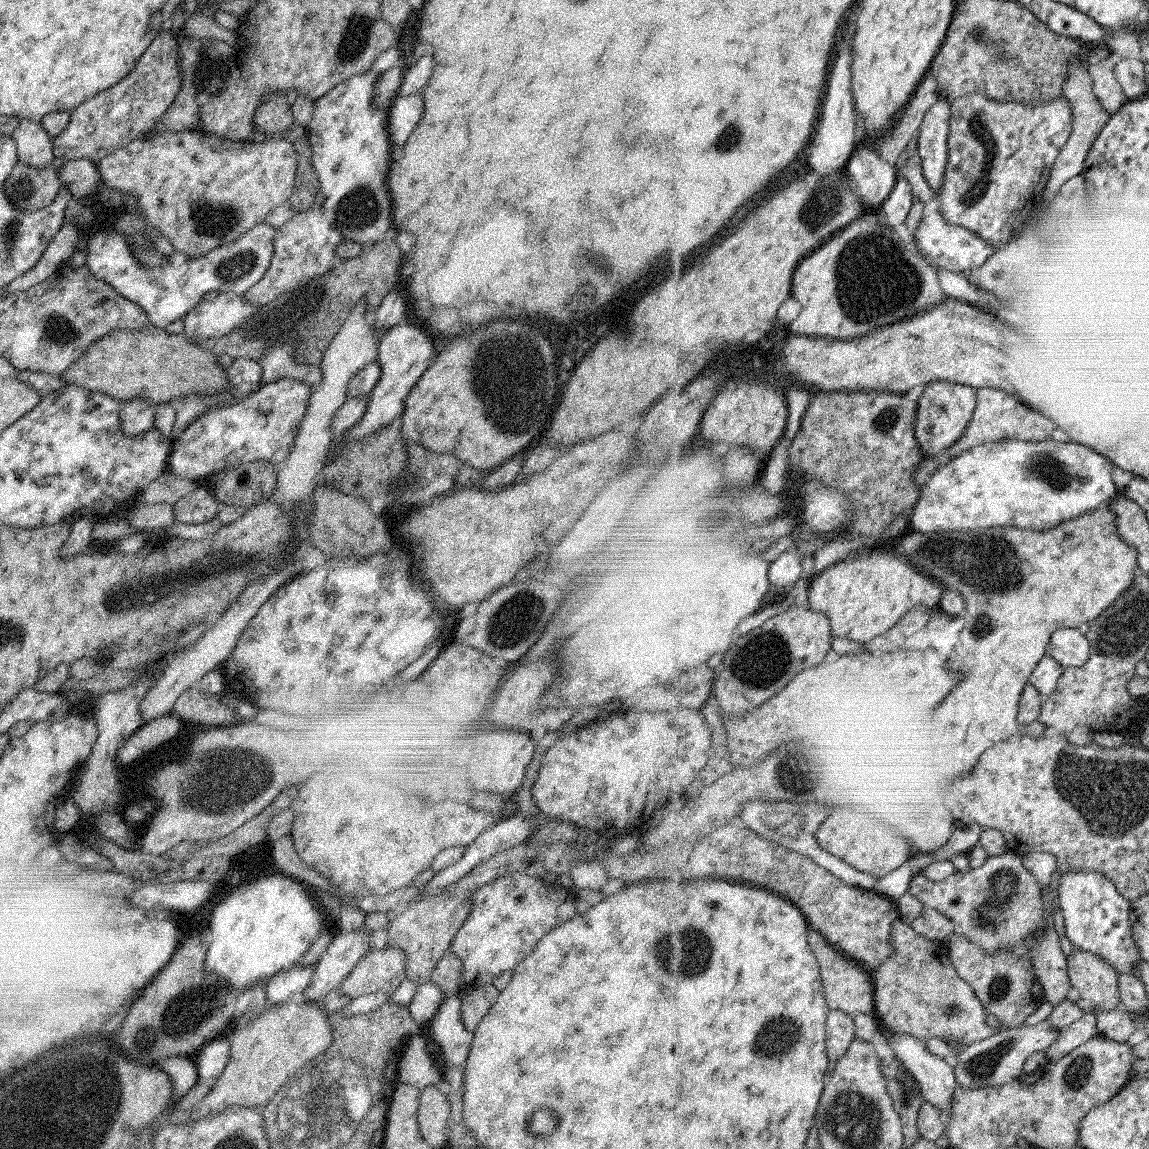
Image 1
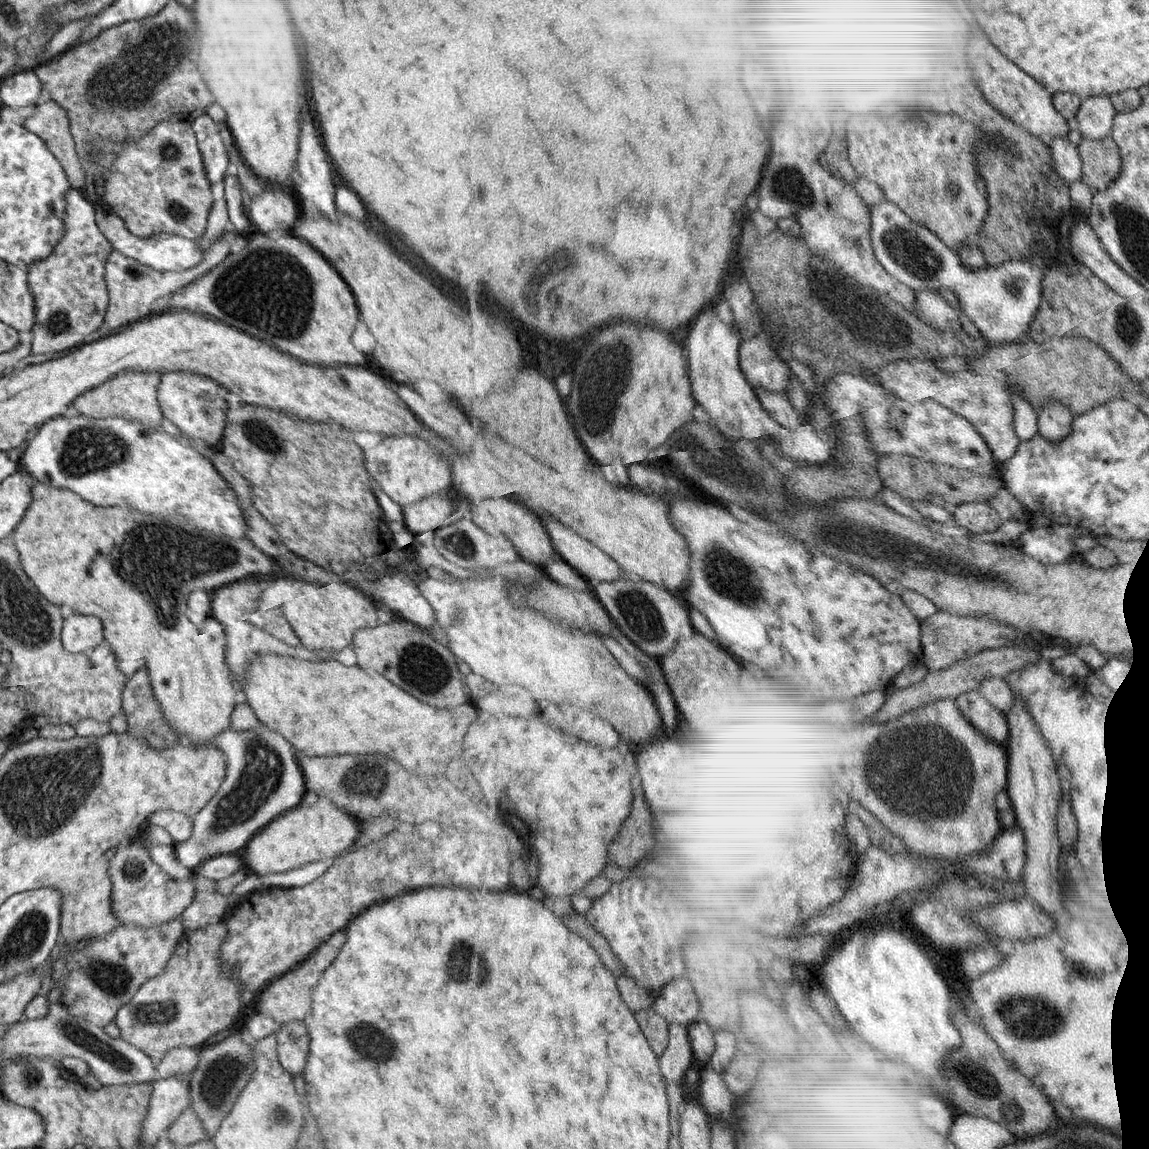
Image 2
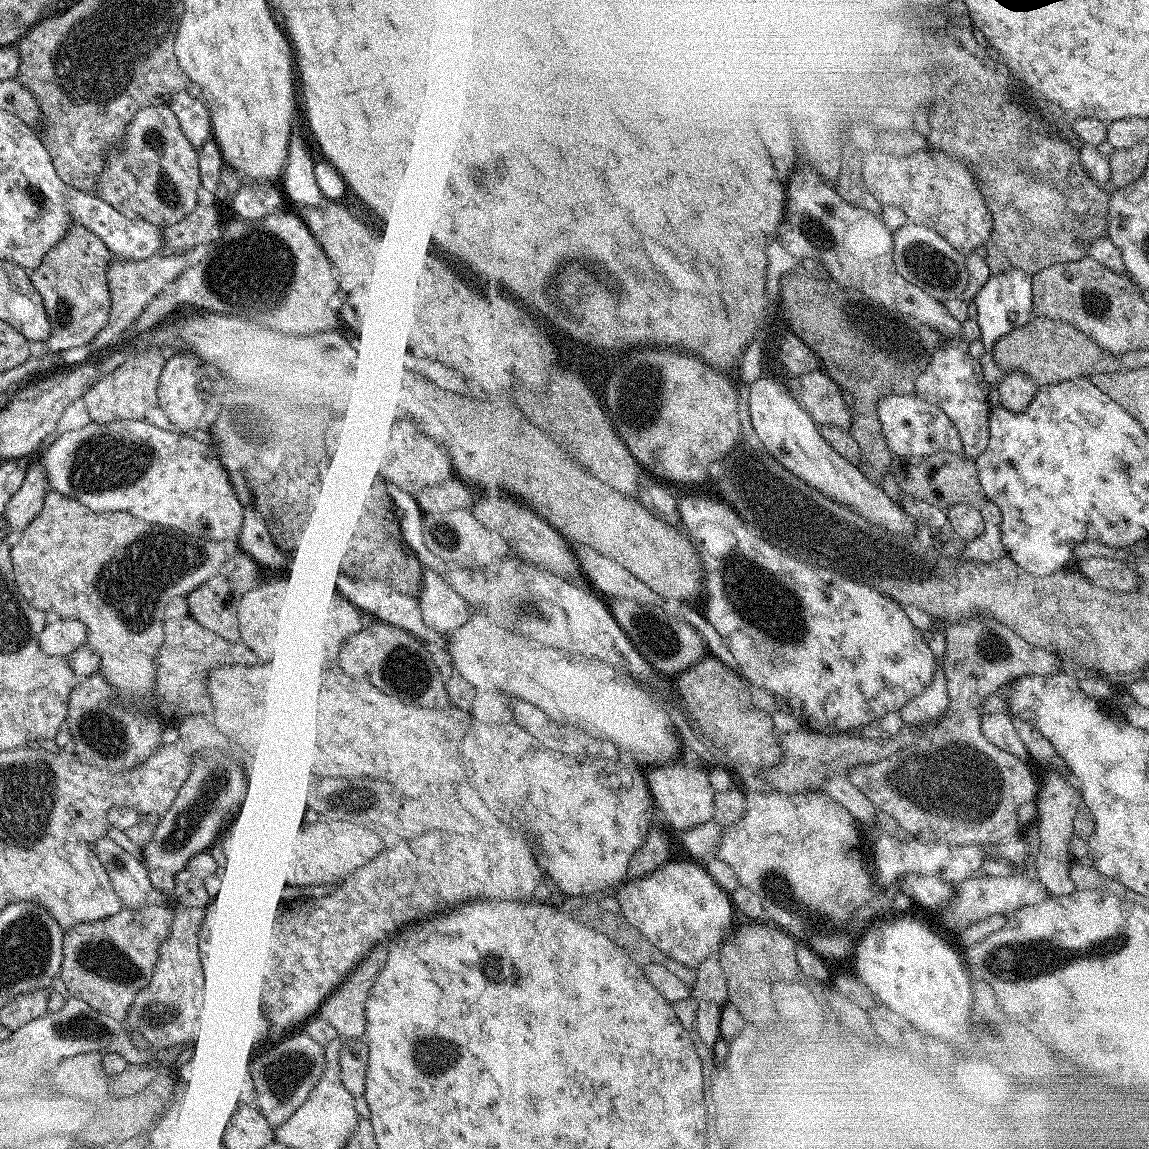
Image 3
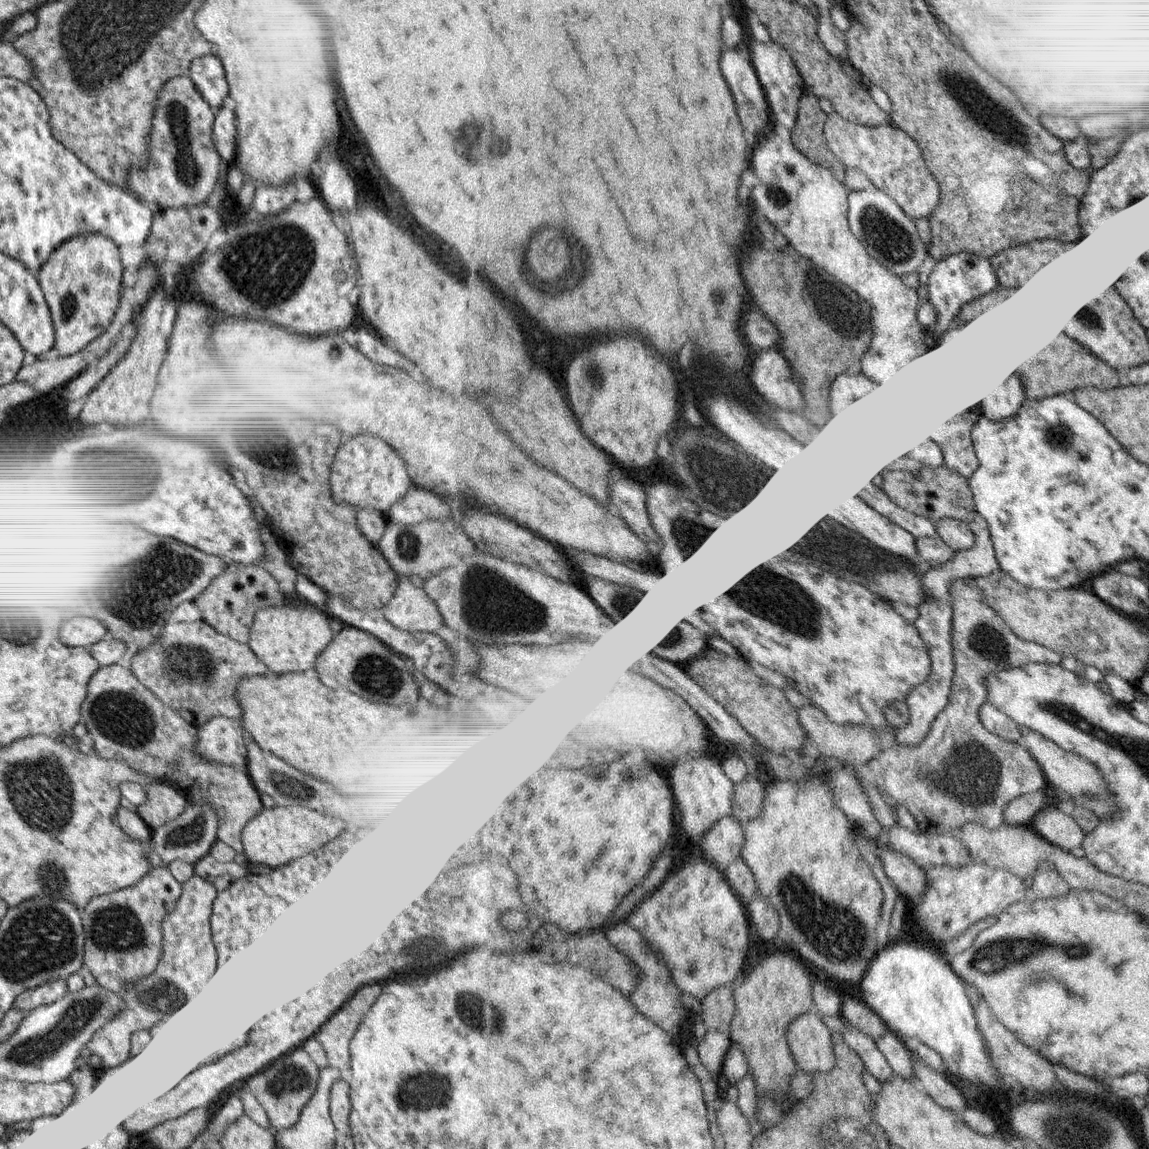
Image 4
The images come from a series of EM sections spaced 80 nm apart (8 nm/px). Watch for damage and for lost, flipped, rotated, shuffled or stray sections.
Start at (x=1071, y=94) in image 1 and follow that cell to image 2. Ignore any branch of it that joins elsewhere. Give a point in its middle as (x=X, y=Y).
(x=49, y=122)

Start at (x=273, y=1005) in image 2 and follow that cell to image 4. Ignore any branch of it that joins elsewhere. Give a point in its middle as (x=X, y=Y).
(x=334, y=1036)

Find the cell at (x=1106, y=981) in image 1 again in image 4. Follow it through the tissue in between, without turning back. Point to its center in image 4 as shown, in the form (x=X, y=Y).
(x=49, y=992)

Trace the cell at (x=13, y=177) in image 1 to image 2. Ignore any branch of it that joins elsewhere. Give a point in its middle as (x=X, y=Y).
(x=1100, y=161)

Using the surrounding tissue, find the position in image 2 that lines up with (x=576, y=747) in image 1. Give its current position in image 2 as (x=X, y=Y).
(x=591, y=745)

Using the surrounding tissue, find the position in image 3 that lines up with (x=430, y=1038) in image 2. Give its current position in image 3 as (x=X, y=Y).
(x=476, y=1042)

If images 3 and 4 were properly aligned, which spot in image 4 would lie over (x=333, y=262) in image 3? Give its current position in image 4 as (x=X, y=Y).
(x=358, y=252)

